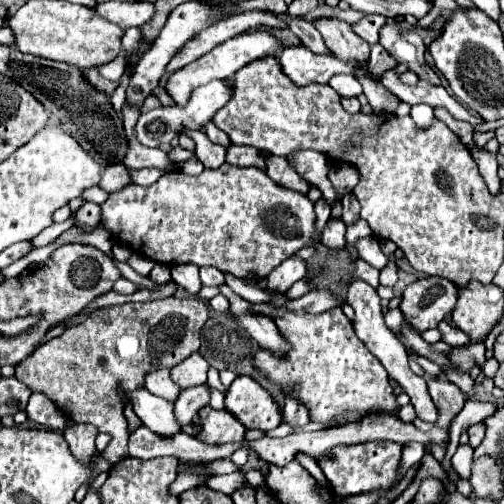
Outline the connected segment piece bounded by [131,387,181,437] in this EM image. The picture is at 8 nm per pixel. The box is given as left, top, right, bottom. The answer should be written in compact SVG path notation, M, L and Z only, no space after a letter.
M141 387L139 391L133 391L131 405L137 417L143 421L143 425L151 429L155 435L173 437L181 433L181 425L173 415L173 405L165 399L159 399Z

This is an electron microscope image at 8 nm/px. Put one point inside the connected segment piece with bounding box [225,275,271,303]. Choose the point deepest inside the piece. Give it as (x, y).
(248, 291)

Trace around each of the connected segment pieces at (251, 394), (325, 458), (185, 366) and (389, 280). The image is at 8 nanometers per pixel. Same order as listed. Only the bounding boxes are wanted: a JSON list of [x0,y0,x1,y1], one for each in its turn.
[[225,377,283,431],[317,441,403,499],[171,353,209,389],[379,263,397,287]]

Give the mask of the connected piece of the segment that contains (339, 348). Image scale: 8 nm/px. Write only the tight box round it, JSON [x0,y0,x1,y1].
[253,307,399,423]

